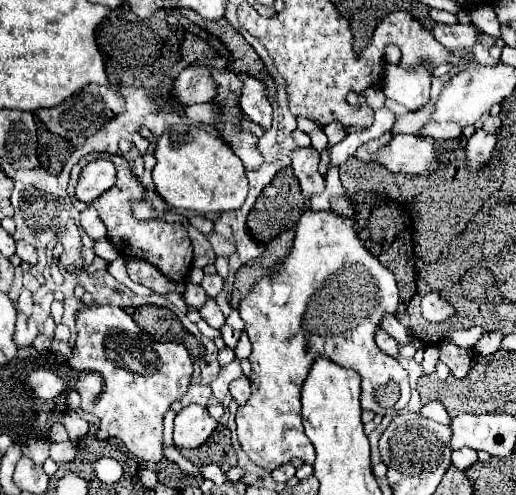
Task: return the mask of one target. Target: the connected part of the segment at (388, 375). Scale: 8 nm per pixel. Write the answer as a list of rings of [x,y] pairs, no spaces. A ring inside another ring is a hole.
[[[307,211],[301,215],[295,229],[295,243],[291,253],[285,257],[281,267],[273,269],[271,275],[261,279],[251,293],[239,303],[241,319],[245,321],[245,331],[251,339],[253,351],[249,355],[251,361],[251,397],[249,401],[237,409],[237,437],[241,449],[249,455],[249,459],[267,469],[275,471],[277,467],[289,463],[299,457],[305,463],[313,465],[315,451],[311,449],[311,441],[307,439],[301,423],[301,385],[309,373],[309,367],[315,357],[325,355],[343,367],[353,367],[363,377],[363,393],[361,407],[381,415],[395,415],[409,403],[409,379],[407,371],[397,363],[397,359],[385,355],[375,343],[375,331],[379,327],[379,319],[383,313],[397,311],[397,283],[393,273],[383,267],[359,241],[353,221],[335,215],[333,211],[313,213]],[[389,383],[399,385],[399,399],[391,407],[381,407],[377,399],[377,391],[387,387]]]

